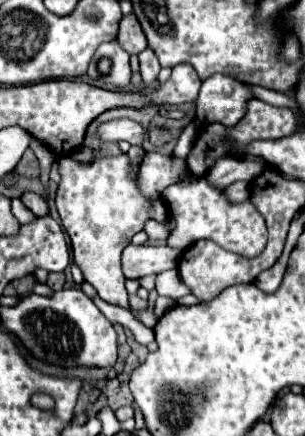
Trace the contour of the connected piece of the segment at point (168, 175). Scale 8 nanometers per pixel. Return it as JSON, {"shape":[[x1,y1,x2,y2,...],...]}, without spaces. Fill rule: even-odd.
{"shape":[[149,152,139,168,139,188,149,198,157,198,167,186,183,182,189,176,191,172,185,160,173,154]]}

